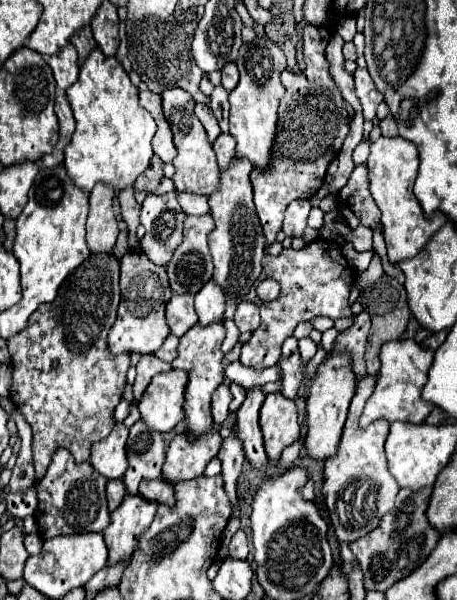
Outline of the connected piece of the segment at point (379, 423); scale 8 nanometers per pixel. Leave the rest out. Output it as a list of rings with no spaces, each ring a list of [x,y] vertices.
[[[363,375],[361,381],[357,383],[355,397],[351,399],[349,415],[343,427],[343,435],[337,447],[337,453],[325,461],[325,483],[323,483],[323,493],[325,493],[325,505],[329,509],[331,523],[335,527],[335,537],[343,543],[351,543],[353,539],[359,539],[361,535],[367,535],[377,527],[381,521],[381,515],[385,511],[393,509],[399,485],[395,477],[389,473],[387,467],[387,457],[383,451],[383,443],[389,433],[389,421],[377,419],[365,429],[359,427],[359,417],[363,411],[365,401],[371,397],[375,389],[377,377],[373,375]]]

